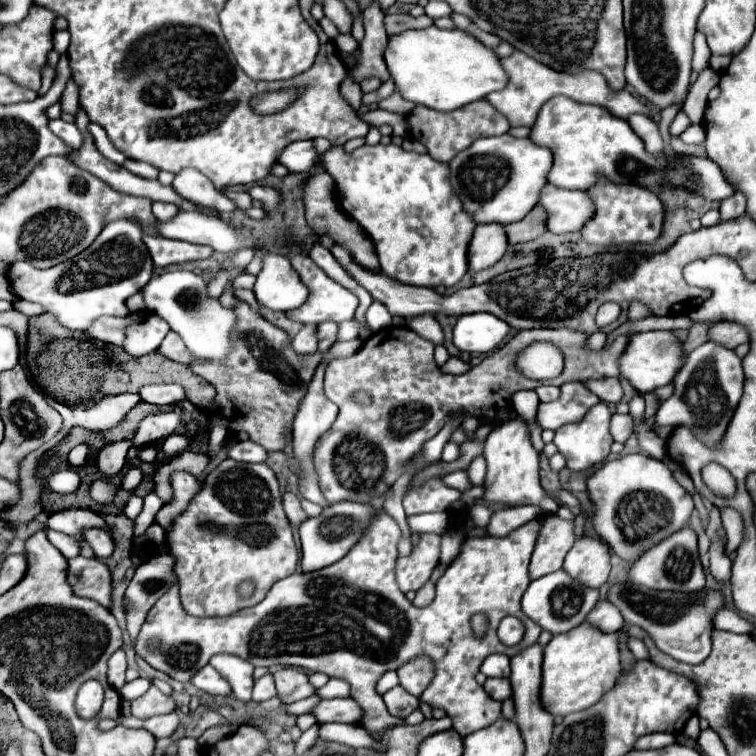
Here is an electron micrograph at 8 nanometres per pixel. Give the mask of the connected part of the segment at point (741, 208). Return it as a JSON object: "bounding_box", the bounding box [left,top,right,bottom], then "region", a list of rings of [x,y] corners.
{"bounding_box":[720,192,746,220],"region":[[[734,192],[732,198],[726,198],[720,204],[720,220],[730,220],[730,218],[738,218],[746,212],[746,198],[740,192]]]}

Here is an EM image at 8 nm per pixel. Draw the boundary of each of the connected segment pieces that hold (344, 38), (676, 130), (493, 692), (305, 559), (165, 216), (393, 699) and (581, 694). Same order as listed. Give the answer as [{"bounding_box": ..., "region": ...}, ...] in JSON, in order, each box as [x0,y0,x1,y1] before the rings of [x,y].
[{"bounding_box":[336,34,358,52],"region":[[[340,34],[340,36],[336,38],[336,44],[338,44],[338,48],[340,48],[342,52],[352,52],[352,50],[358,48],[358,42],[352,38],[352,34]]]},{"bounding_box":[670,110,690,136],"region":[[[680,110],[678,114],[676,114],[676,118],[674,118],[674,122],[670,124],[670,134],[672,136],[678,136],[678,134],[682,134],[684,130],[686,130],[686,126],[690,124],[690,120],[688,120],[688,116]]]},{"bounding_box":[484,678,512,700],"region":[[[488,678],[484,682],[484,692],[494,698],[494,700],[506,700],[512,696],[512,688],[510,688],[510,680],[508,678]]]},{"bounding_box":[300,502,374,572],"region":[[[338,502],[322,510],[320,516],[316,518],[306,518],[300,524],[300,542],[302,542],[302,572],[316,572],[322,570],[340,558],[348,554],[348,550],[356,544],[356,540],[362,536],[370,514],[374,510],[368,504],[356,504],[356,502]]]},{"bounding_box":[154,202,180,222],"region":[[[154,202],[154,216],[158,218],[158,220],[162,220],[162,222],[166,222],[166,220],[172,220],[174,218],[174,214],[178,214],[180,212],[180,208],[178,206],[172,206],[170,202]]]},{"bounding_box":[384,686,418,718],"region":[[[396,686],[384,694],[384,702],[388,706],[388,712],[396,718],[406,718],[412,710],[418,708],[418,698],[408,694],[402,686]]]},{"bounding_box":[540,622,620,716],"region":[[[586,622],[568,634],[556,634],[544,648],[540,704],[552,716],[568,716],[596,704],[608,692],[620,674],[618,632],[602,634]]]}]

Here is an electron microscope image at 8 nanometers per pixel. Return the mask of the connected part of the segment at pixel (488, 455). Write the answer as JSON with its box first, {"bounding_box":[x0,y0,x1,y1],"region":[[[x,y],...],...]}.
{"bounding_box":[470,418,558,522],"region":[[[520,418],[502,422],[500,426],[496,426],[488,434],[488,438],[486,438],[482,456],[486,458],[486,466],[488,466],[486,480],[484,480],[484,496],[482,496],[482,500],[486,504],[476,504],[476,506],[470,508],[470,516],[472,516],[474,522],[490,522],[490,518],[494,514],[494,510],[490,506],[494,506],[494,504],[502,504],[502,506],[524,506],[528,502],[534,502],[544,512],[554,512],[556,514],[558,504],[540,486],[540,478],[538,478],[540,454],[530,444],[528,428],[526,428],[526,424]]]}

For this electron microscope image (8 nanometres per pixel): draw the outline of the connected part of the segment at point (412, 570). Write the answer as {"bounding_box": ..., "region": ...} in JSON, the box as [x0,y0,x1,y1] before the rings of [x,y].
{"bounding_box":[396,534,440,592],"region":[[[422,534],[422,540],[412,548],[408,556],[398,556],[396,560],[396,582],[402,592],[422,588],[440,558],[440,536]]]}

